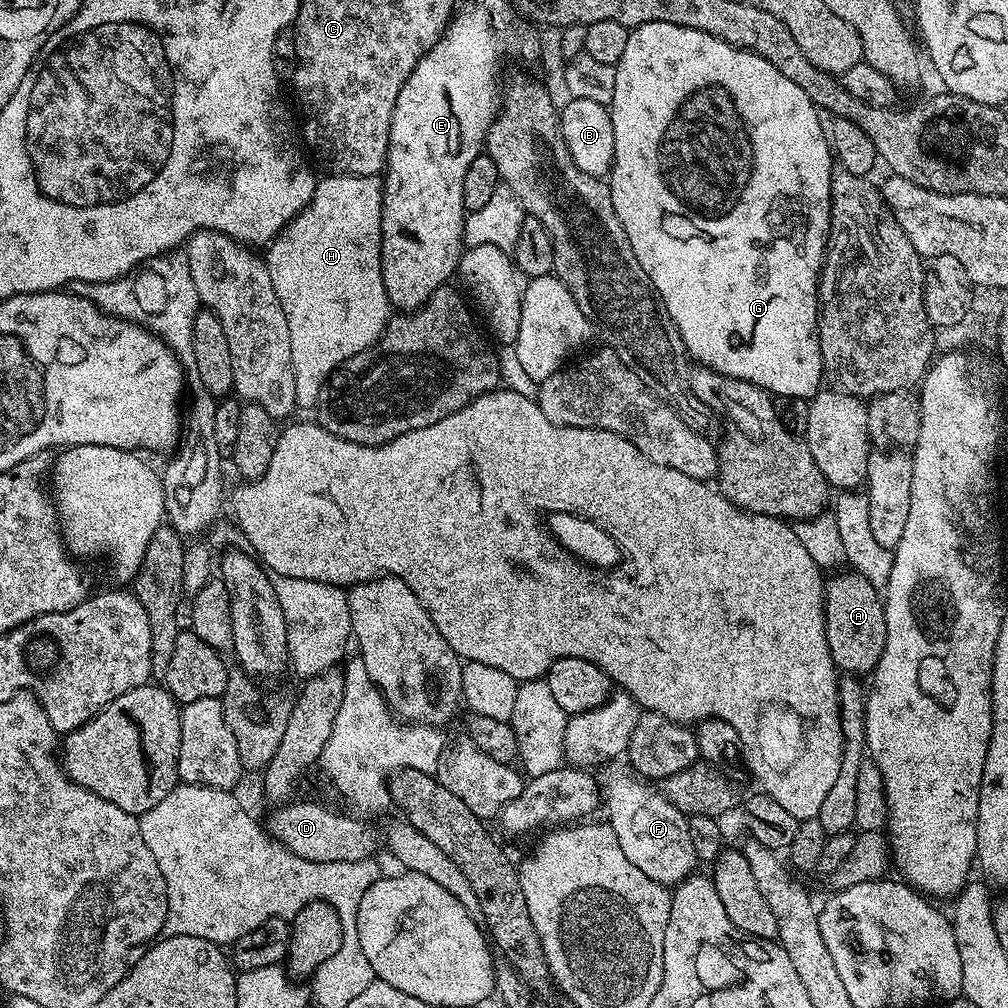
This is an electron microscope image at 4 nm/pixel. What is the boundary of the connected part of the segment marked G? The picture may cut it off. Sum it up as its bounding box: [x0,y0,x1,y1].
[606,22,834,396]

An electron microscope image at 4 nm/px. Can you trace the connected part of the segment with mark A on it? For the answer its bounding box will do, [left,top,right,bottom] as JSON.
[824,570,886,678]

